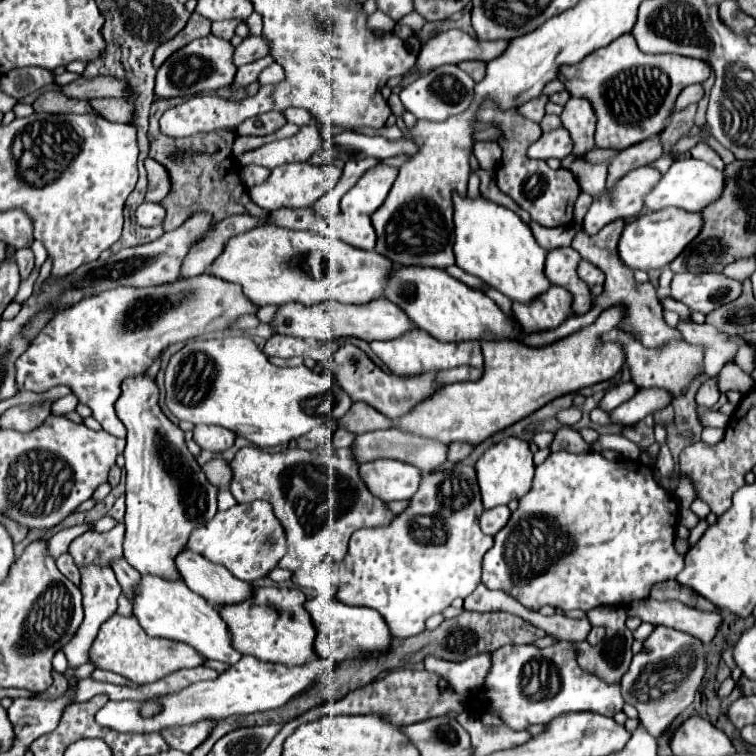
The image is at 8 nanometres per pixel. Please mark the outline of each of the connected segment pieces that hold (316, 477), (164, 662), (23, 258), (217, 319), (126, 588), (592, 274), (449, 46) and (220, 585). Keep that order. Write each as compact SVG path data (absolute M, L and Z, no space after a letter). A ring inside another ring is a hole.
M243 447L237 451L235 459L231 461L231 467L235 471L231 493L237 503L251 503L255 499L265 499L273 505L273 511L287 533L289 549L295 557L299 557L303 563L321 563L325 559L333 559L339 563L347 553L347 541L353 535L353 531L361 527L375 527L375 525L387 525L395 515L385 507L385 503L377 497L373 497L365 483L361 481L357 473L357 463L351 457L349 449L285 449L283 453L265 453L257 447Z
M115 613L99 629L95 643L91 645L91 661L101 669L119 673L129 681L145 685L145 683L159 681L159 677L165 677L165 673L173 673L177 669L199 667L205 663L205 657L201 653L197 653L191 645L183 645L183 643L171 641L171 639L149 637L141 629L141 625L137 625L135 617L123 617L123 615Z
M25 247L25 249L17 249L15 259L17 259L19 271L21 271L21 279L25 281L25 279L29 277L29 273L33 271L33 267L35 267L35 257L33 257L33 251L31 251L29 247Z
M197 275L191 279L179 279L175 283L159 285L159 287L145 287L145 289L133 289L133 287L121 287L111 289L95 297L83 299L79 305L69 307L61 313L57 313L49 321L49 329L43 329L36 337L29 349L16 361L16 381L21 389L29 389L35 393L47 391L55 385L67 385L73 395L79 399L79 403L85 403L91 409L91 417L101 423L101 427L115 435L125 437L125 425L115 415L115 401L121 393L119 385L125 377L137 375L155 361L155 357L167 349L173 343L195 339L203 333L211 331L223 331L229 329L231 323L235 323L245 313L255 313L259 307L245 299L243 291L237 289L237 285L231 285L223 279L217 279L213 275Z
M125 557L113 561L113 571L115 571L115 575L117 575L117 581L119 581L121 587L123 587L123 593L131 599L131 597L133 597L133 589L135 589L135 585L137 585L139 579L141 579L141 573L137 573L137 569L133 569L133 567L125 561Z
M581 261L581 263L579 263L579 277L581 277L589 287L593 287L593 285L603 285L603 281L605 281L605 275L603 275L597 267L589 265L589 261Z
M447 29L421 47L417 69L413 69L411 75L447 63L457 65L469 59L491 61L493 57L499 57L505 51L505 45L509 45L509 41L477 41L475 37L461 29Z
M183 549L175 557L175 565L187 587L199 593L211 605L243 603L251 593L249 583L233 577L225 567L211 563L191 549Z

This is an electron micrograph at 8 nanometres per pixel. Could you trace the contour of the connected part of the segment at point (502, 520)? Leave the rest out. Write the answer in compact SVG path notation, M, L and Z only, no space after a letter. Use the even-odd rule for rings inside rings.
M505 505L495 507L495 509L487 509L487 511L481 515L481 519L479 519L479 521L481 521L481 531L487 533L487 535L491 535L491 537L495 537L495 535L507 525L509 515L511 515L511 511L509 511L509 507L505 507Z

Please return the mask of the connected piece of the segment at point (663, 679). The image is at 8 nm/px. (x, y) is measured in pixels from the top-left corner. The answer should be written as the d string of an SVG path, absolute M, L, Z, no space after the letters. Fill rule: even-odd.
M657 625L645 639L643 651L633 657L629 671L621 679L621 693L625 703L637 709L641 725L645 725L645 729L657 737L687 705L691 705L705 671L705 647L701 641L697 641L697 637Z

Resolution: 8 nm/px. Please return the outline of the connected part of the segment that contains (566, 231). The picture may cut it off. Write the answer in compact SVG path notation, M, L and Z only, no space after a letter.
M531 219L529 223L529 229L533 233L533 237L537 239L537 243L545 249L545 251L551 251L551 249L557 249L557 247L567 247L571 245L577 229L571 225L567 227L543 227L543 225L537 225L537 221Z

